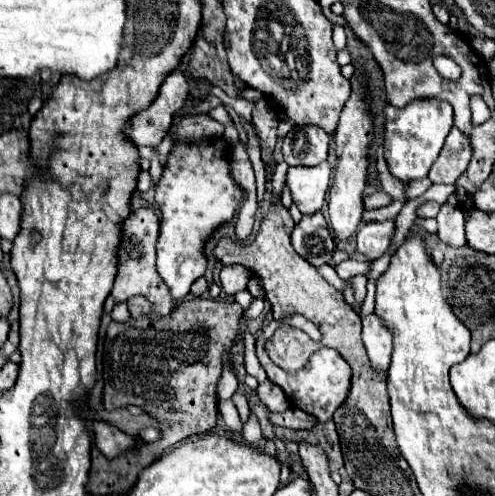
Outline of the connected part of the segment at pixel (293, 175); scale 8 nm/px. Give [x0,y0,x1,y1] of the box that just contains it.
[286,161,332,215]

